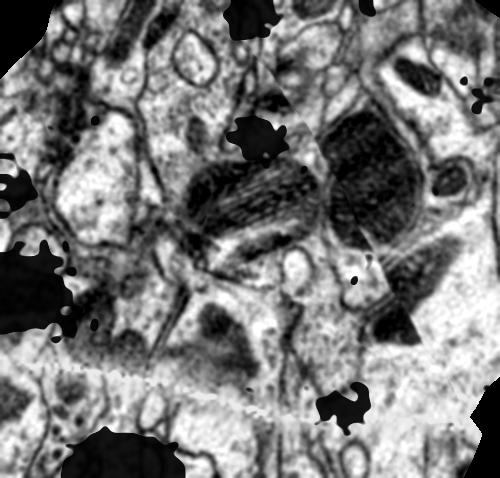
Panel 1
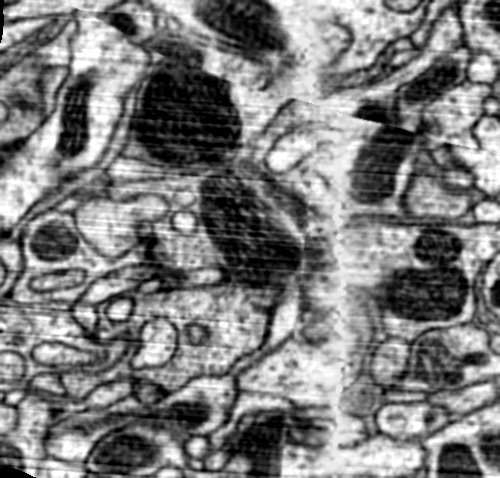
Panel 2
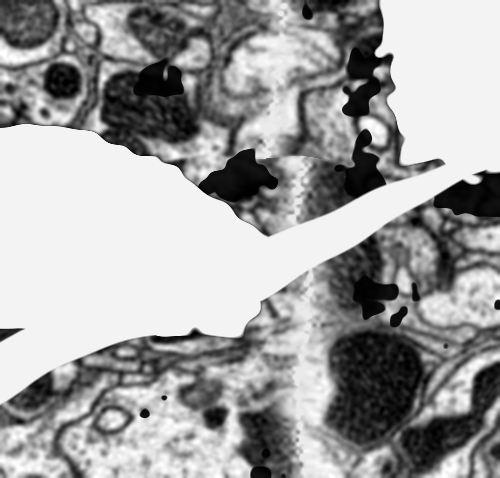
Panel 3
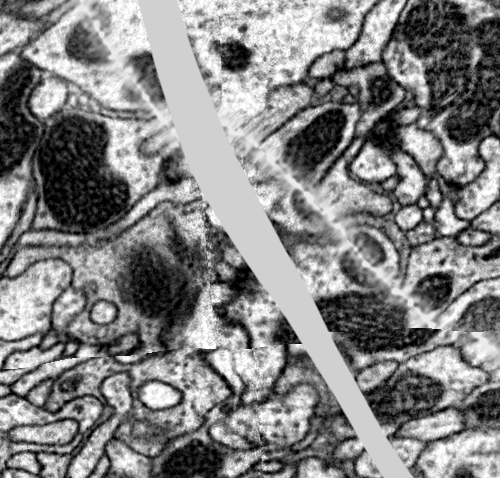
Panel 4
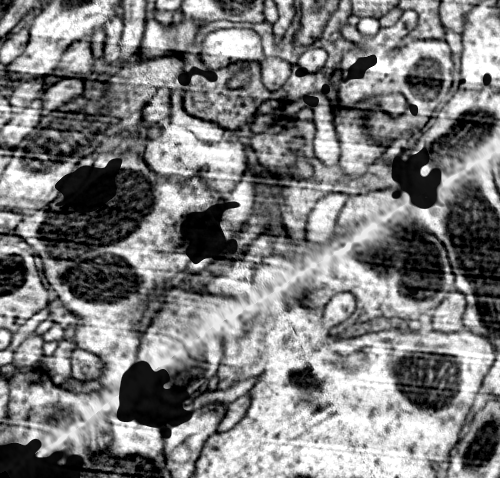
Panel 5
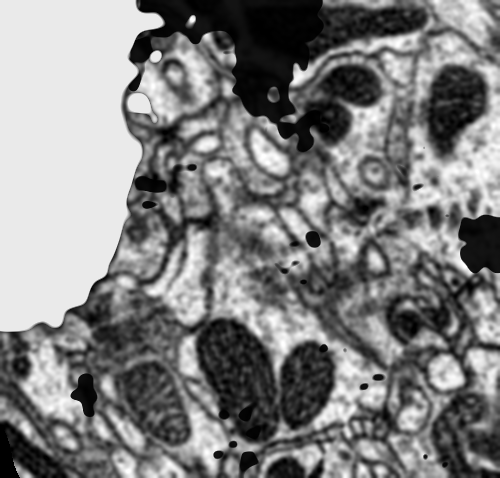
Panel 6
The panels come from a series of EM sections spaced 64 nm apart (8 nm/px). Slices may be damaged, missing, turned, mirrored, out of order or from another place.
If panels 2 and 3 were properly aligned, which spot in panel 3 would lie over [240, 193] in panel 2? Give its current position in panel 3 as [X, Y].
[345, 293]

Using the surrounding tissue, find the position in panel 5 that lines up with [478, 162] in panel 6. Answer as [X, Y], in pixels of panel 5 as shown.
[363, 411]

